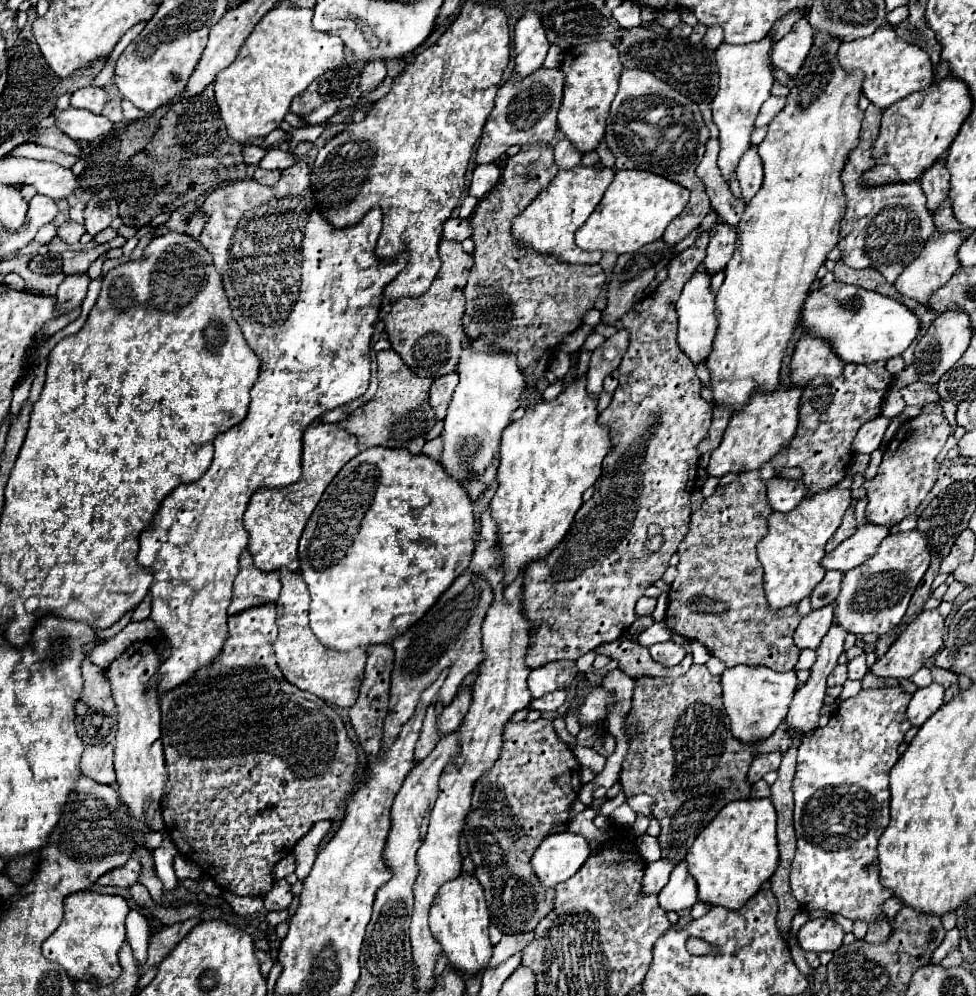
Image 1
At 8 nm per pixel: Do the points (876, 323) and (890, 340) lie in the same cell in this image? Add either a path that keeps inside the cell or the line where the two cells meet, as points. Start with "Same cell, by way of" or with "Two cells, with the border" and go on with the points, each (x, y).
Same cell, by way of (879, 335)

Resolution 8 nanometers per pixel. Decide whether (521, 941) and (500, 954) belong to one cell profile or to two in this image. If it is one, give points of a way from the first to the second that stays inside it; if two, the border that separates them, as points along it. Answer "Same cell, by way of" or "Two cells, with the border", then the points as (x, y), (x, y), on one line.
Same cell, by way of (512, 947)

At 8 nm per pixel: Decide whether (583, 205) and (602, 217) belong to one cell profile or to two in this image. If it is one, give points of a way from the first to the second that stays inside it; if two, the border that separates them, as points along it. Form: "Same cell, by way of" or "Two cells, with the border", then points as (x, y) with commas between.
Two cells, with the border (603, 252), (589, 252), (580, 249), (574, 241), (574, 235), (584, 225), (602, 200), (606, 189), (608, 189), (613, 181), (615, 170)

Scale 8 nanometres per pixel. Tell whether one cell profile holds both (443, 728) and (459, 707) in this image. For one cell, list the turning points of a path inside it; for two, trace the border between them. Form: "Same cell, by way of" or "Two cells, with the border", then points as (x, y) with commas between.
Same cell, by way of (454, 719)

